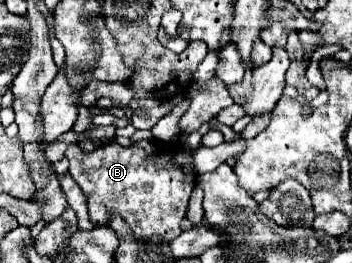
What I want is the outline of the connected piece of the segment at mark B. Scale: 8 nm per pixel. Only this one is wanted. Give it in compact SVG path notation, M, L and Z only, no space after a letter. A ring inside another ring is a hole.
M139 140L127 148L109 142L109 146L99 146L97 150L93 150L93 154L85 154L85 150L81 150L77 144L71 144L65 156L69 158L69 174L87 196L89 218L97 218L97 224L107 224L107 218L113 218L113 214L117 214L131 226L135 238L161 236L169 242L181 234L179 222L185 218L191 190L197 184L197 176L193 170L193 150L189 150L181 142L167 144L161 140Z

